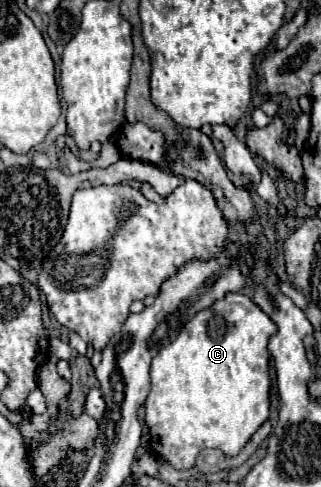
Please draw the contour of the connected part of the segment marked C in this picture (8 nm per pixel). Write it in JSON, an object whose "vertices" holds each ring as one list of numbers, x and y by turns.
{"vertices":[[226,293,224,299,218,299,210,309,206,311,200,311,194,315,192,321,188,321,184,325,184,329,180,331,180,335,170,343,166,345,158,357,152,359,152,371,150,371,150,377,152,377,152,389,146,397,146,427,150,429,150,445,152,445,152,451,168,461,174,469,194,469,196,465,196,457,200,455,202,449,220,449,226,457,236,457,240,453,240,449,248,443,248,439,258,431,258,427,268,419,268,409,270,409,270,377,268,377,268,361,270,361,270,355,268,355,268,339,276,333,276,325,274,321,246,295,246,293]]}

